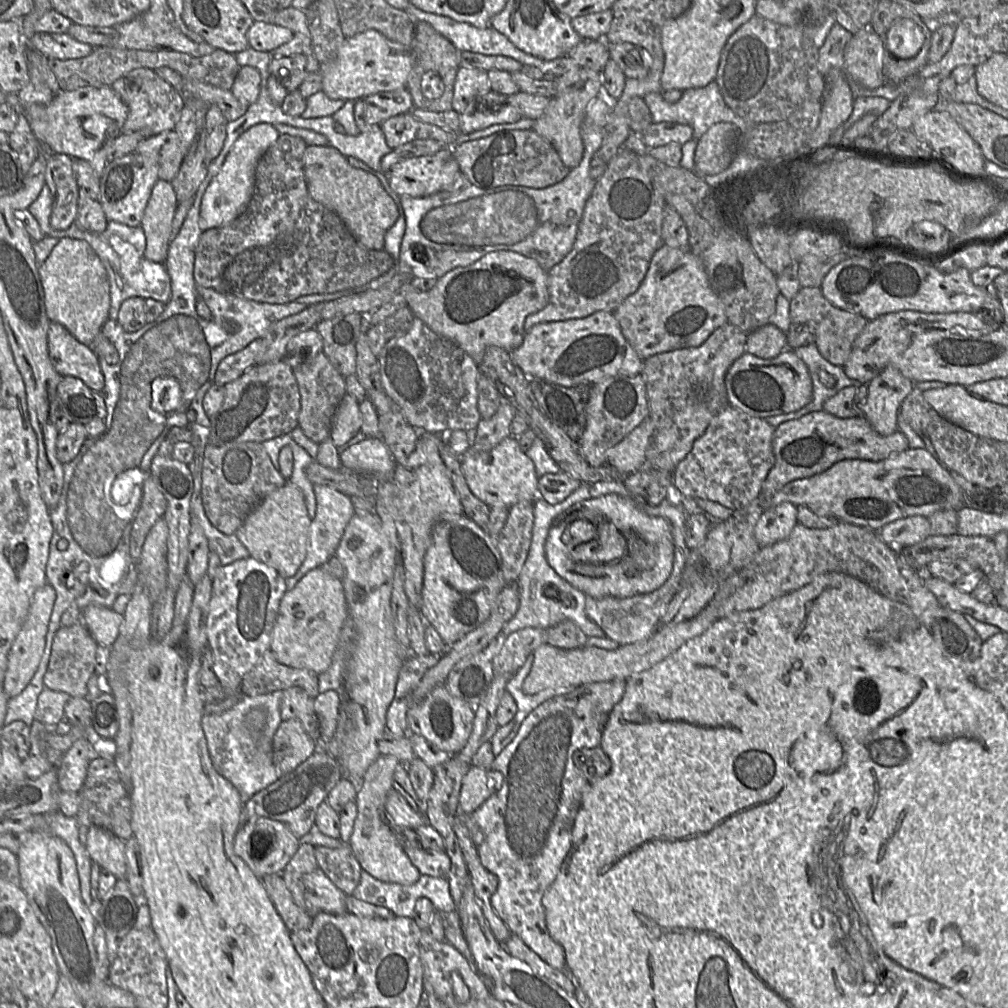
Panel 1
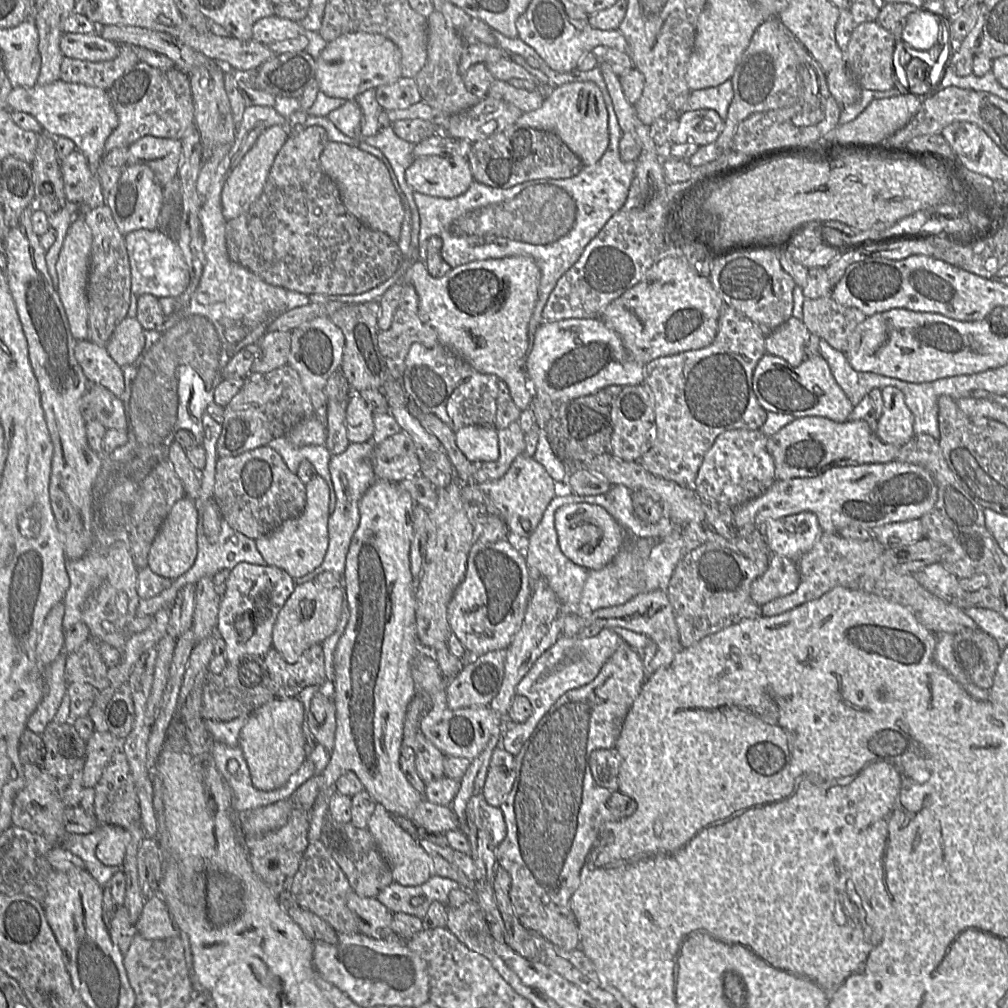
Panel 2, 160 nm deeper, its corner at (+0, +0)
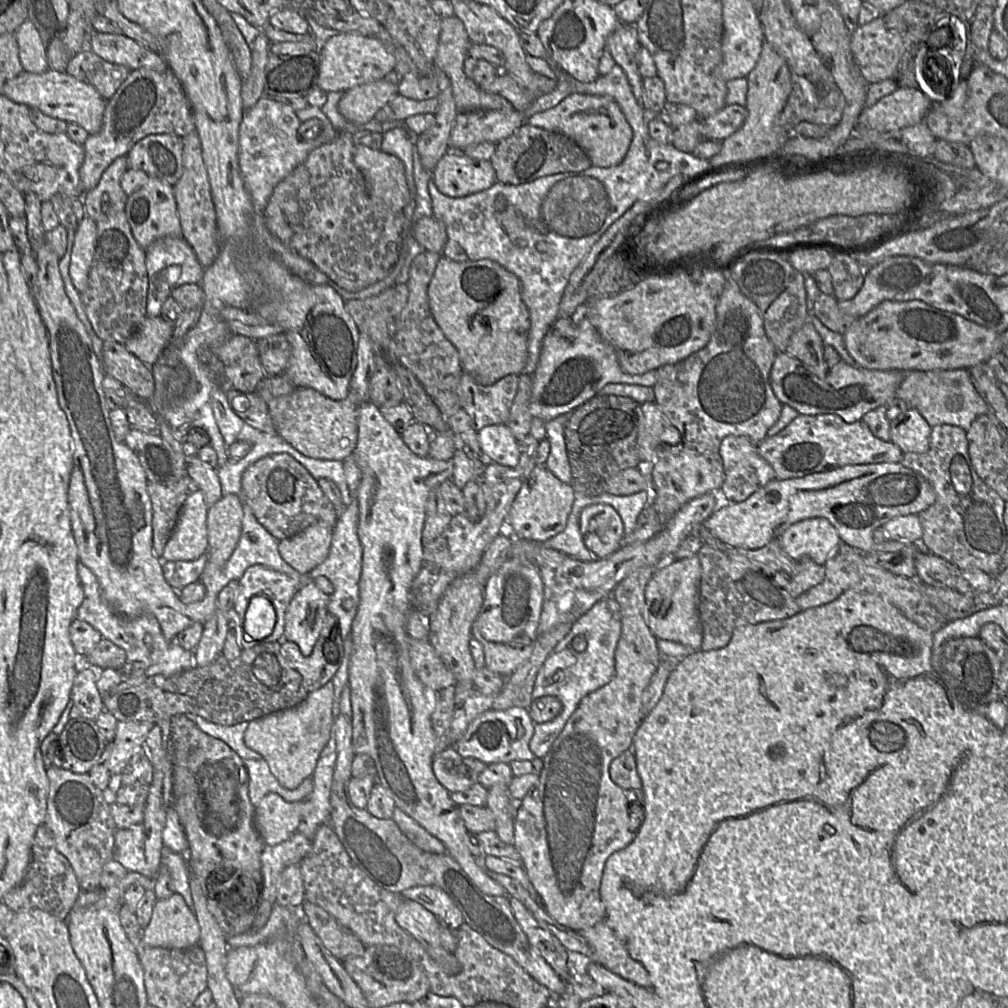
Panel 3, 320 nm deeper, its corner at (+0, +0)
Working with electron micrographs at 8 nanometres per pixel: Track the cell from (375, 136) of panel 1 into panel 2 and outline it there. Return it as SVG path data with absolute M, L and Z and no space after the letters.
M391 126L384 128L383 130L379 131L377 134L368 137L355 137L350 135L351 138L359 139L361 142L365 142L370 146L376 147L379 149L384 157L387 159L395 177L397 179L398 185L402 191L402 193L406 196L407 201L409 203L409 207L411 209L411 218L412 218L412 229L411 229L411 254L412 259L411 263L415 263L418 261L419 258L419 232L420 232L420 216L418 212L418 208L414 202L414 191L412 188L407 184L405 180L405 170L410 166L410 164L415 159L413 156L413 149L415 144L407 142L401 138L399 138L393 131Z

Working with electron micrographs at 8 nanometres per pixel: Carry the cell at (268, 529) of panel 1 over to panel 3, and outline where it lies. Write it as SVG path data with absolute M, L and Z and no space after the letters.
M321 522L279 541L281 557L295 570L309 574L328 556L334 526Z

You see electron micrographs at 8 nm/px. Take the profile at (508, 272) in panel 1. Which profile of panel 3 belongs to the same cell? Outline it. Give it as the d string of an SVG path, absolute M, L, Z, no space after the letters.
M441 257L437 262L435 272L428 285L427 290L430 311L435 322L445 335L445 337L456 348L463 373L468 374L475 382L483 386L490 386L508 375L520 375L527 361L527 346L530 331L530 314L521 296L520 283L517 277L493 260L482 259L477 261L466 260L456 262L445 257Z

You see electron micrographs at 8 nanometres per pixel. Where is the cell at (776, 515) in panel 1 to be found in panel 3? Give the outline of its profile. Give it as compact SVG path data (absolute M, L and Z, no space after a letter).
M820 517L796 522L779 537L781 549L791 559L810 558L817 565L824 565L840 543L836 528Z

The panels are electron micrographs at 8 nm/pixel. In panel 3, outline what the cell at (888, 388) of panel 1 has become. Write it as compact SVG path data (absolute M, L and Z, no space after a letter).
M913 407L890 421L890 441L905 453L925 453L929 449L932 427Z

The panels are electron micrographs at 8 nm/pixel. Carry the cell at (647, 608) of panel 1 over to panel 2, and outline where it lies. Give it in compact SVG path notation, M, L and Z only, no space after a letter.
M617 523L625 532L625 543L608 565L589 571L578 604L580 617L589 616L599 609L622 605L642 593L666 591L678 562L686 553L681 528L665 539L639 540L636 546L635 534Z

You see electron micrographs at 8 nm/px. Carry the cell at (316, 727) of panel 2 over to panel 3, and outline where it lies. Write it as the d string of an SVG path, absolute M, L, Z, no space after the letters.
M339 712L333 723L332 735L336 741L337 758L331 788L329 823L355 865L378 886L391 892L401 893L415 886L433 885L441 888L461 911L466 926L480 934L492 947L511 956L553 996L565 994L565 981L531 946L514 916L508 896L491 896L484 893L447 852L438 854L420 849L405 835L393 818L377 818L366 808L357 808L350 802L348 784L352 778L351 766L356 755L352 746L350 718Z

